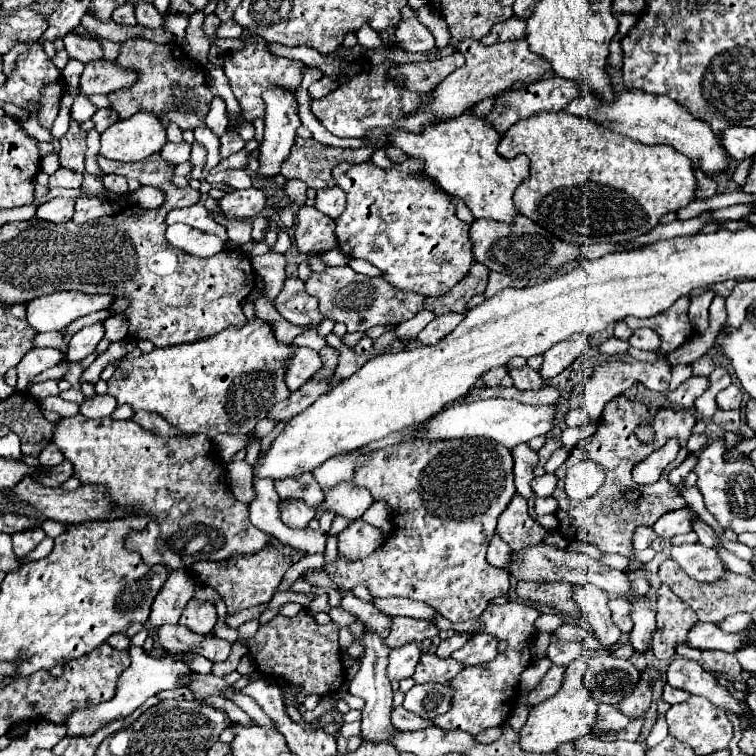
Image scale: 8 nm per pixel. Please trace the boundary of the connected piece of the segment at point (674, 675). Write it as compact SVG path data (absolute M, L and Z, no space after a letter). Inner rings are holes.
M675 658L675 660L671 660L665 676L667 676L667 682L673 688L685 690L685 692L689 692L693 696L703 696L703 698L711 700L713 704L717 704L719 708L729 710L729 712L733 712L737 716L745 714L747 720L749 720L749 728L753 728L749 708L741 706L727 690L717 686L713 674L707 672L699 662L685 660L685 658Z

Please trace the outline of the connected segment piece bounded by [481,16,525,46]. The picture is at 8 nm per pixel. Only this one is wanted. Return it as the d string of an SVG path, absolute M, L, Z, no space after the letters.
M511 16L509 20L505 22L499 22L491 28L491 32L487 36L481 38L481 44L489 46L489 44L495 44L495 42L505 42L505 40L517 40L525 36L525 20L517 18L517 16Z

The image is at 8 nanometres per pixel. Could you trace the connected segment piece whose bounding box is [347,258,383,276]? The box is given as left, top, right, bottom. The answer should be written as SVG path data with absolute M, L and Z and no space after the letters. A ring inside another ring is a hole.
M349 258L347 262L355 272L361 272L361 274L367 274L367 276L383 276L383 272L379 268L375 268L373 264L369 264L367 260L357 260L357 258Z

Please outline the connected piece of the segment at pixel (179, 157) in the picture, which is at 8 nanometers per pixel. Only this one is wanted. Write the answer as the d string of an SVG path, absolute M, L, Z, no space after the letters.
M167 142L161 150L161 156L169 162L169 164L181 164L181 162L187 162L189 160L189 152L191 152L191 146L187 142L181 142L181 144L173 144L173 142Z

